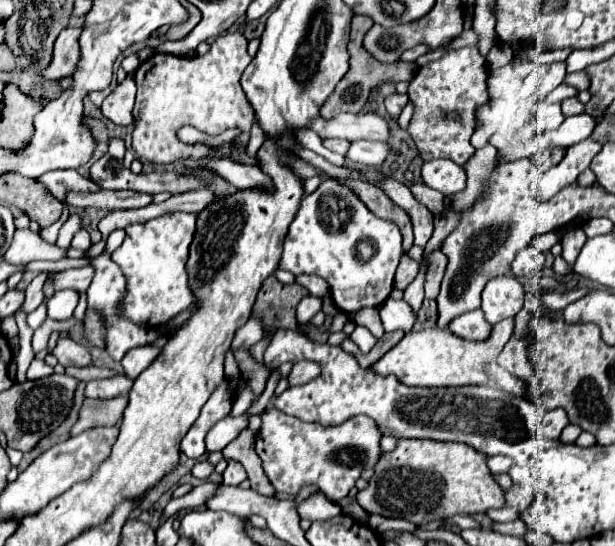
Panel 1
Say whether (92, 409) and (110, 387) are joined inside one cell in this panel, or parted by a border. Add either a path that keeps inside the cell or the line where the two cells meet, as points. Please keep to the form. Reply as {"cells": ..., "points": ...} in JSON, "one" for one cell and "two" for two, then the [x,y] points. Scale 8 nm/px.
{"cells":"two","points":[[86,397],[92,399],[111,399],[116,398],[120,395],[127,396]]}

